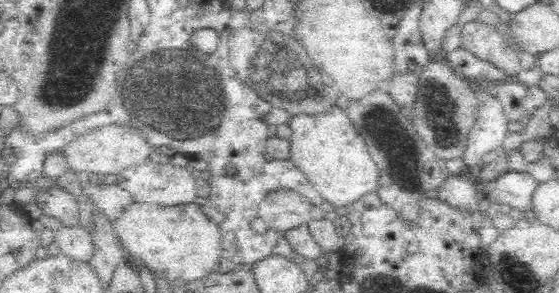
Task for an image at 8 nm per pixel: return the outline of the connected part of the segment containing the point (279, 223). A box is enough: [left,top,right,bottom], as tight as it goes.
[258,187,317,233]

